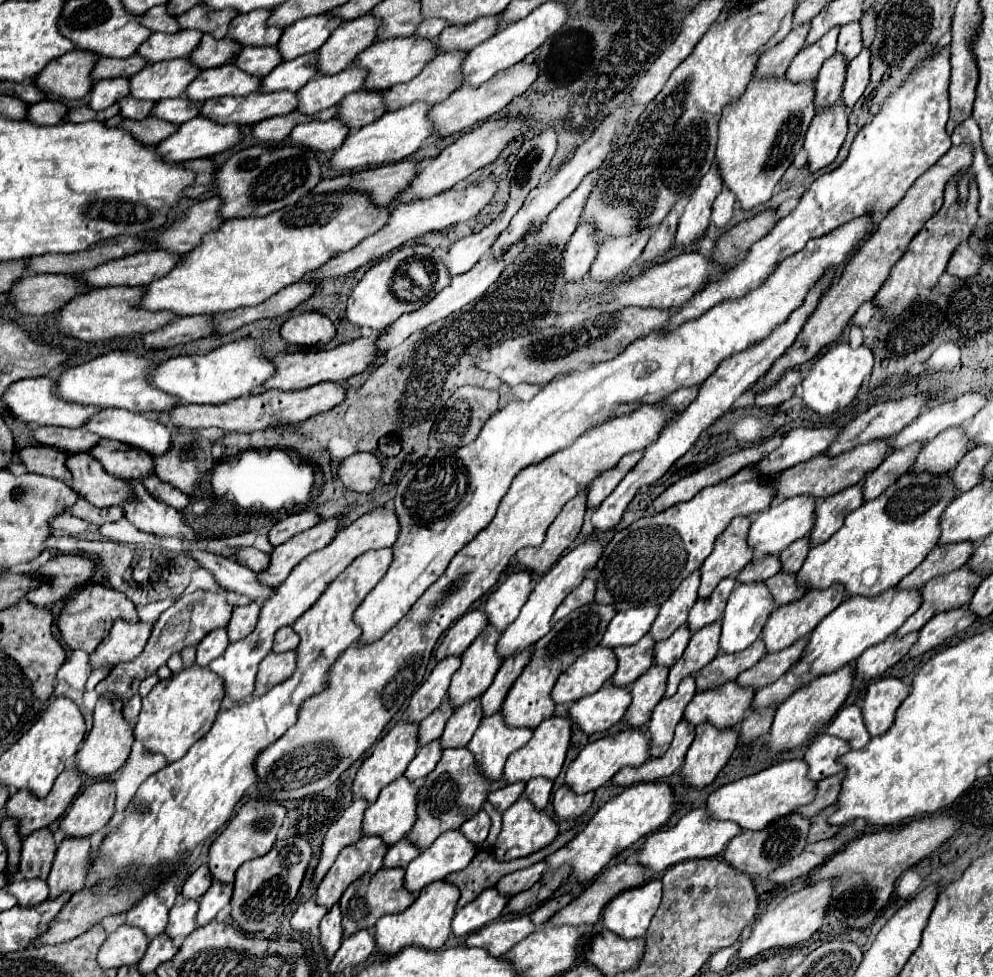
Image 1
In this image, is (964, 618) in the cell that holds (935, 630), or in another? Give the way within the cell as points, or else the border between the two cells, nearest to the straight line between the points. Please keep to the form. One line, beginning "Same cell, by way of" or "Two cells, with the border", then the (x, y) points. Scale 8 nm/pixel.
Same cell, by way of (959, 614)

